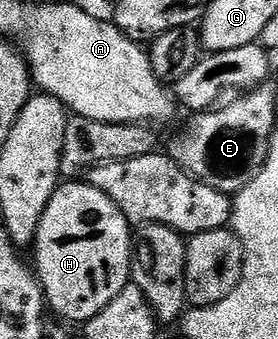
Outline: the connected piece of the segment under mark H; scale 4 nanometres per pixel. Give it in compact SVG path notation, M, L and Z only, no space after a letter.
M68 180L57 186L34 243L34 273L49 311L68 322L88 322L132 277L134 230L128 218L98 188L84 180Z

